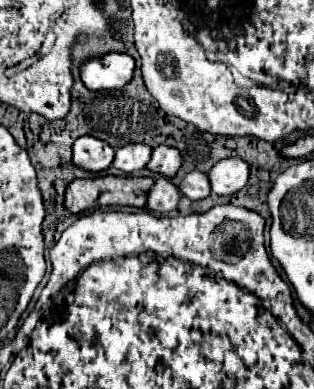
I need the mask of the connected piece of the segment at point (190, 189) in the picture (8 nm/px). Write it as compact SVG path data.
M193 170L189 172L183 182L179 184L179 194L181 196L187 196L189 200L201 200L201 198L207 198L211 192L209 184L207 184L207 174L199 172L199 170Z

